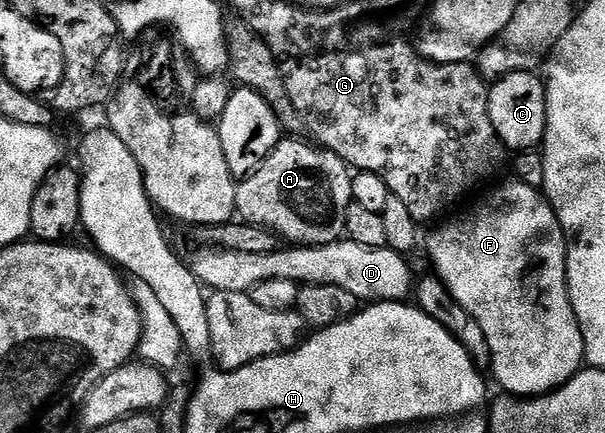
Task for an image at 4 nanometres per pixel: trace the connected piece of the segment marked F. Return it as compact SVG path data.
M514 178L508 180L508 184L501 185L484 204L477 205L472 212L465 213L460 220L449 221L444 228L439 228L432 234L431 264L435 267L432 268L434 275L442 280L443 285L449 290L449 294L453 298L457 298L457 302L461 302L461 306L465 306L465 310L469 310L469 314L473 314L473 318L477 318L477 326L481 326L481 334L485 334L485 342L491 351L490 375L495 375L496 382L507 391L504 393L515 398L534 398L554 392L559 385L572 380L576 372L584 367L585 342L567 289L567 235L563 233L561 222L555 211L552 210L546 195L540 189L525 186Z

